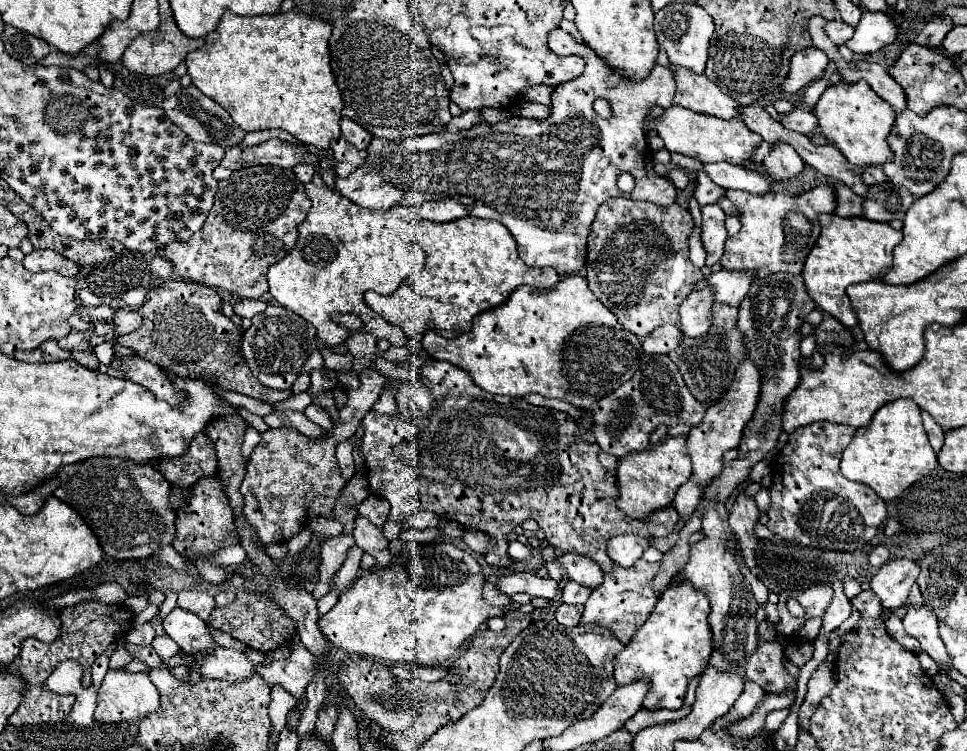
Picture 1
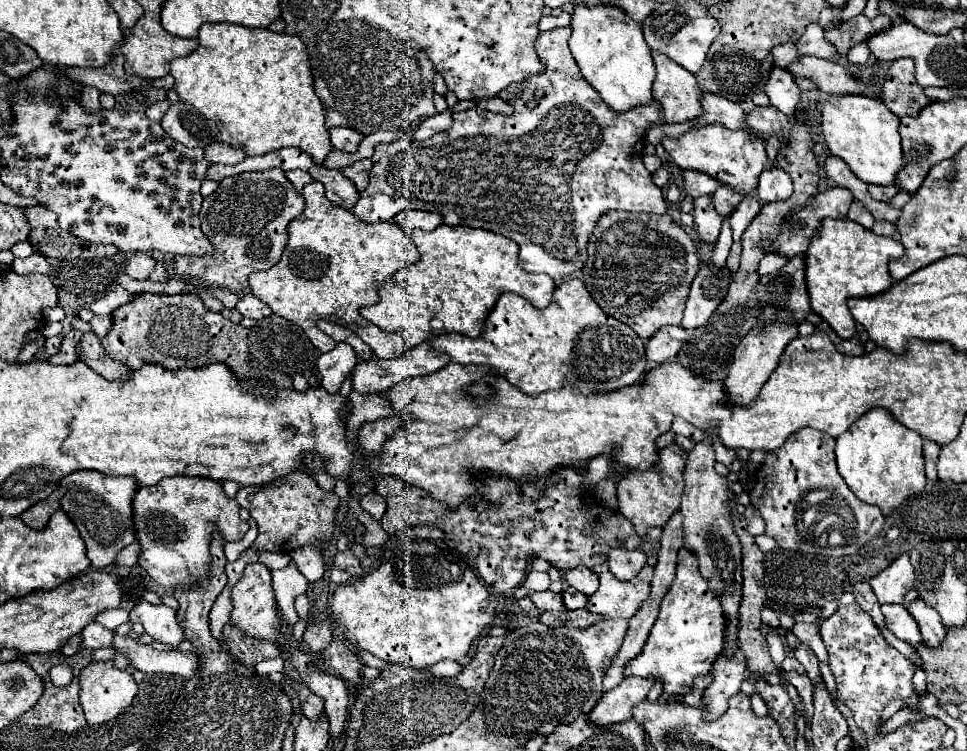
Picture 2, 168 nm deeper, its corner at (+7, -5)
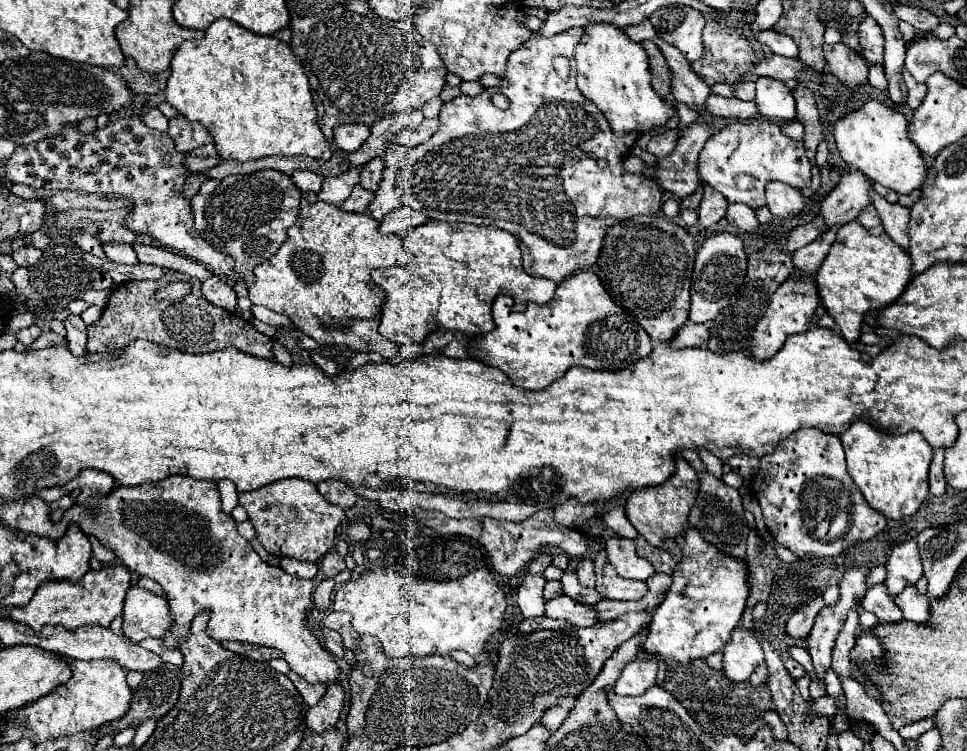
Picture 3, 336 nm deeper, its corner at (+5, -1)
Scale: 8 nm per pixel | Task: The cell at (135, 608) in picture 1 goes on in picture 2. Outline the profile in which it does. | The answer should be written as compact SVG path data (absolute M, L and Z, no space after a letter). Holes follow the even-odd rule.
M147 601L137 603L129 613L131 623L141 623L145 631L159 643L179 647L185 641L183 625L177 619L177 611L167 605L151 605Z

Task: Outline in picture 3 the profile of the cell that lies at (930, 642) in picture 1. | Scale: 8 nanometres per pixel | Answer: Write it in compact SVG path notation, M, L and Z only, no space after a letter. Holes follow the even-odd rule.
M873 585L867 595L861 601L861 607L865 611L871 611L873 615L877 615L877 619L881 623L897 623L903 619L901 609L895 605L893 599L889 599L889 593L885 591L885 585Z

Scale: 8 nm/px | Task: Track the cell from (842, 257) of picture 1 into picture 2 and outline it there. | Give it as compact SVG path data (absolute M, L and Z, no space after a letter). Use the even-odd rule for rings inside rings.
M823 219L817 233L813 235L813 241L811 241L807 253L805 253L805 283L807 283L813 311L823 321L827 321L841 339L853 337L855 321L847 309L847 297L871 297L871 295L883 293L887 287L891 287L893 279L889 275L887 263L901 255L903 255L903 245L893 237L879 237L873 231L865 229L863 225L855 225L849 219Z

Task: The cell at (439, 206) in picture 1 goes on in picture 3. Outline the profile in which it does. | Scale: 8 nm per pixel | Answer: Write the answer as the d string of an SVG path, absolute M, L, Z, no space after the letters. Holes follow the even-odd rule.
M399 207L399 209L391 211L389 215L385 215L385 219L381 219L379 231L383 235L401 235L403 231L423 225L425 221L427 221L427 217L421 211L415 211L411 207Z

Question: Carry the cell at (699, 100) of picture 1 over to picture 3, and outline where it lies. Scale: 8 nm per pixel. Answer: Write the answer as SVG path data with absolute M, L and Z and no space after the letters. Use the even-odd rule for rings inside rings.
M641 41L647 57L649 57L649 69L651 69L651 87L665 99L669 99L671 95L671 73L667 69L667 63L665 63L665 57L663 53L659 51L657 45L653 45L653 41Z

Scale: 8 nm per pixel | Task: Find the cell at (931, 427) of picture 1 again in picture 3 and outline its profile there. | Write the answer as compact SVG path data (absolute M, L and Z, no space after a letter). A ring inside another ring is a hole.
M935 449L931 469L929 469L929 491L931 495L943 495L947 489L945 477L943 477L943 449Z

